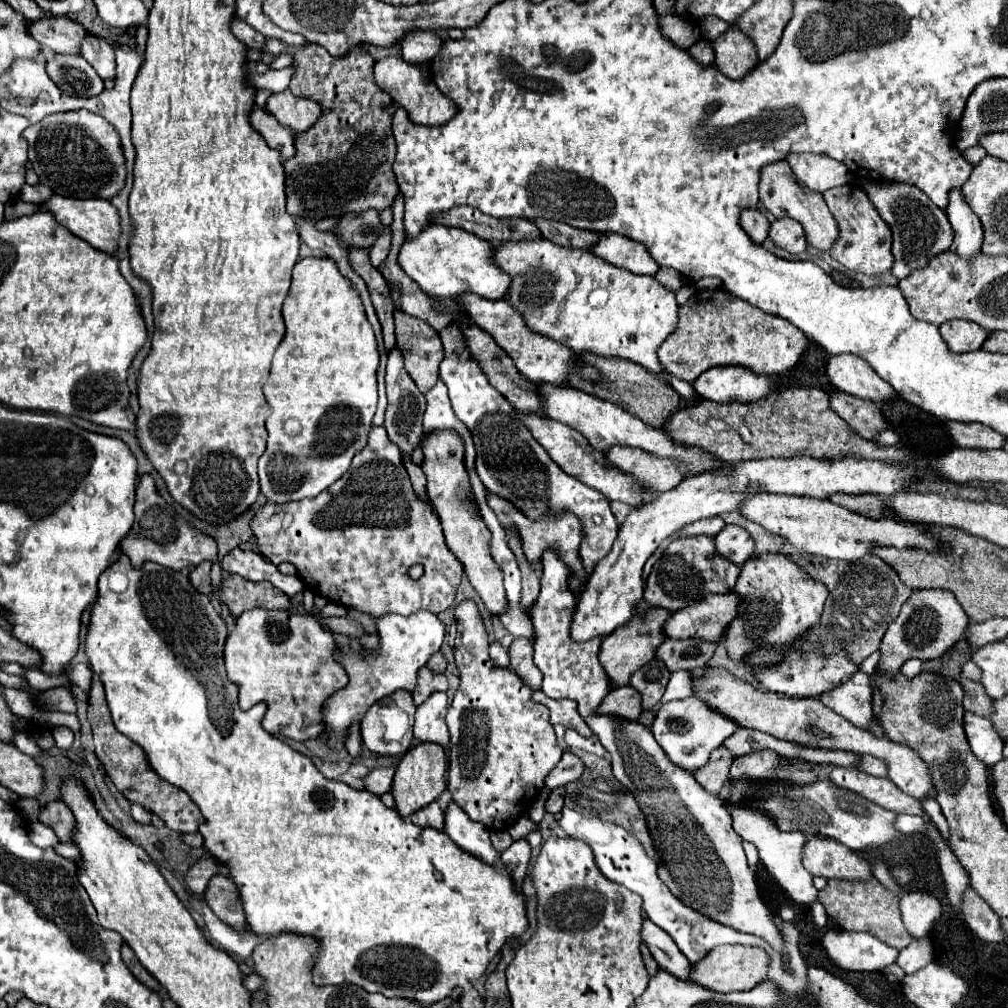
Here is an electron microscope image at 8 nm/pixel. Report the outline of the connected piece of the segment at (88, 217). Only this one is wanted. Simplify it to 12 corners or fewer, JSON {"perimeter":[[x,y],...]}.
{"perimeter":[[53,195],[43,207],[79,239],[115,253],[119,213],[105,199]]}

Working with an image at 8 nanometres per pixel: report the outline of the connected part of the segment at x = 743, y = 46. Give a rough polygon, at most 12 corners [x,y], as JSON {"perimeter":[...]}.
{"perimeter":[[729,29],[713,41],[715,67],[743,79],[759,63],[755,47]]}

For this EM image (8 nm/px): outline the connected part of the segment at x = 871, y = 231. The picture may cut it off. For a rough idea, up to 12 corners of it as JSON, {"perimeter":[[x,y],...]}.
{"perimeter":[[857,185],[823,193],[841,227],[833,259],[889,273],[891,231]]}

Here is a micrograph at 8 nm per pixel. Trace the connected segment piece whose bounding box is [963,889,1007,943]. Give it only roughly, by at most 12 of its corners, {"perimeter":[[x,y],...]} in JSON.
{"perimeter":[[975,891],[965,893],[963,919],[987,943],[1005,943],[999,915]]}

